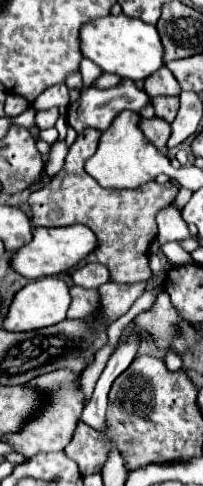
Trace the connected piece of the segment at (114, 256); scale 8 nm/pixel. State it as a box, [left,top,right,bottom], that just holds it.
[29,129,179,283]

